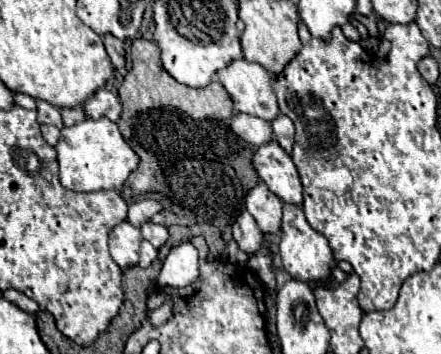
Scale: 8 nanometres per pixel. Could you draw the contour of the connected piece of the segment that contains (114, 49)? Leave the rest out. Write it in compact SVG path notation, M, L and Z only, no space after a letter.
M105 35L105 49L115 65L117 71L121 71L125 67L125 43L119 41L117 37L111 37L111 35Z

